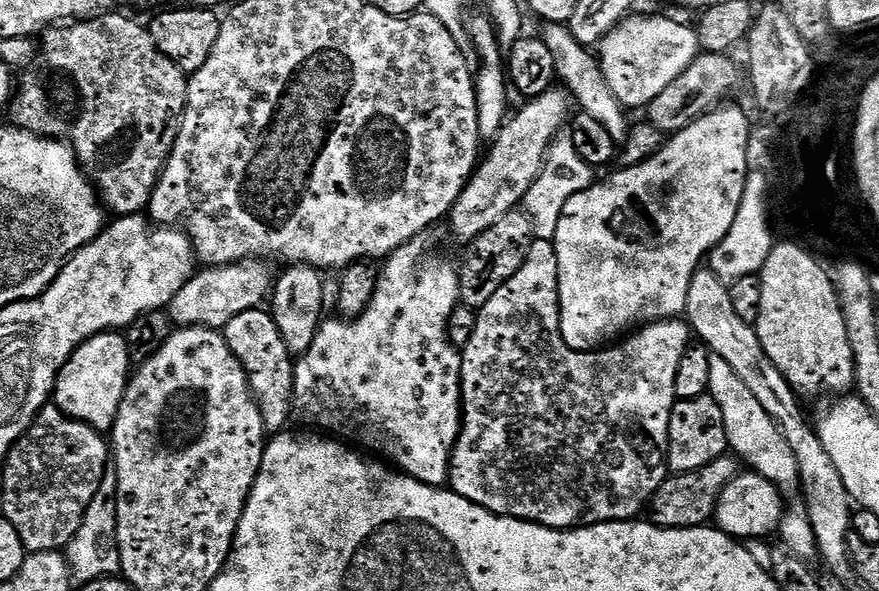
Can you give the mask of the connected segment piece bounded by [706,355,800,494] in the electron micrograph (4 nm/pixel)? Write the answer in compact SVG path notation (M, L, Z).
M713 355L708 361L707 391L718 402L722 410L722 422L726 426L726 438L729 449L756 475L775 484L781 493L789 494L800 488L800 476L797 459L790 450L782 430L762 408L757 398L746 388L738 374L722 358Z

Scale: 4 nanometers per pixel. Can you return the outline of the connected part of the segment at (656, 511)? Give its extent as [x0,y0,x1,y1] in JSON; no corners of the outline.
[648,456,739,528]

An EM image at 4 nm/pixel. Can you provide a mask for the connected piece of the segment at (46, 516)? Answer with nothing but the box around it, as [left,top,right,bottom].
[3,406,110,553]

